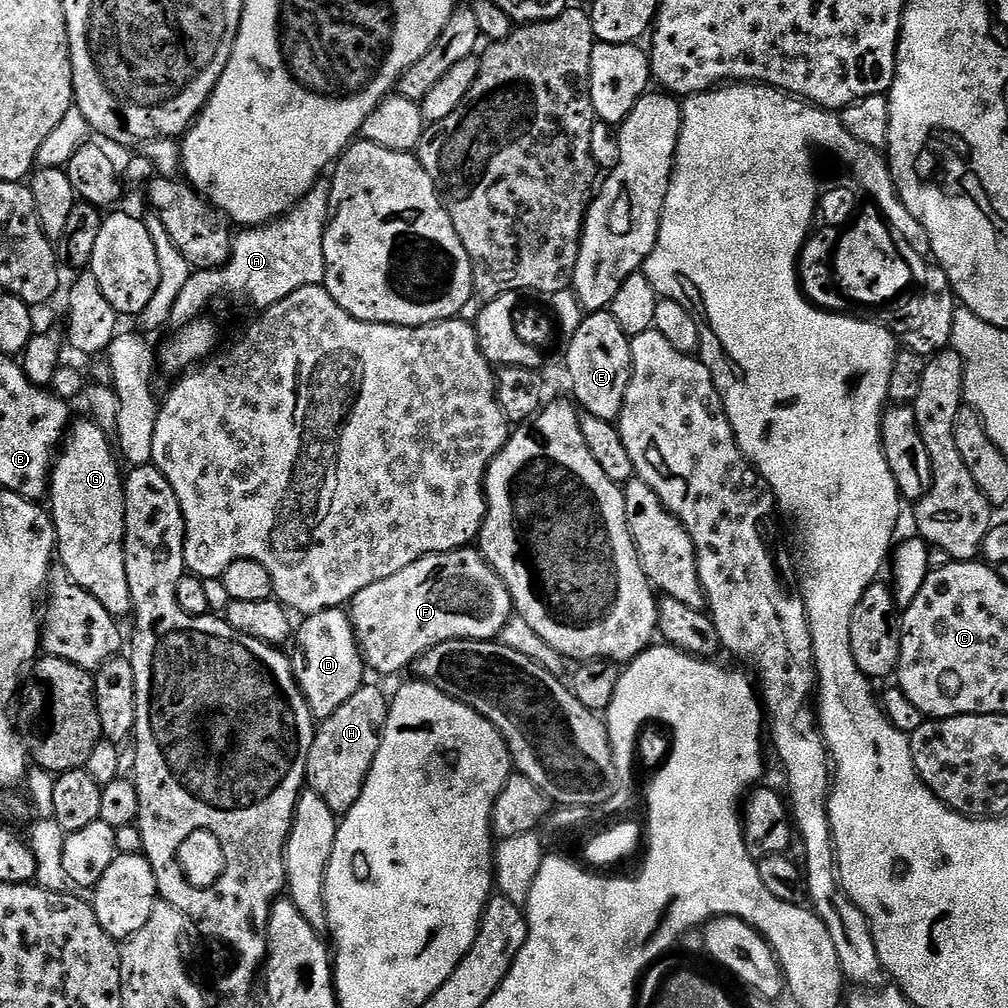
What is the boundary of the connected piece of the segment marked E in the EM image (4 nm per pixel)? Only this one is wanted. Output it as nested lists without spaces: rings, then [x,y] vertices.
[[[611,311],[590,312],[581,319],[578,330],[567,341],[568,372],[572,375],[575,403],[583,411],[613,422],[619,421],[626,394],[628,376],[632,372],[632,342],[614,322]]]

